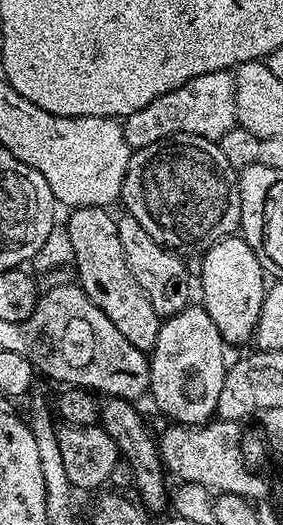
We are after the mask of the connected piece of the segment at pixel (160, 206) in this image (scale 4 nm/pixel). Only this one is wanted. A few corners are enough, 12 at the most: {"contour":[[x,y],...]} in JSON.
{"contour":[[220,143],[136,149],[124,211],[188,254],[234,235],[238,173]]}

